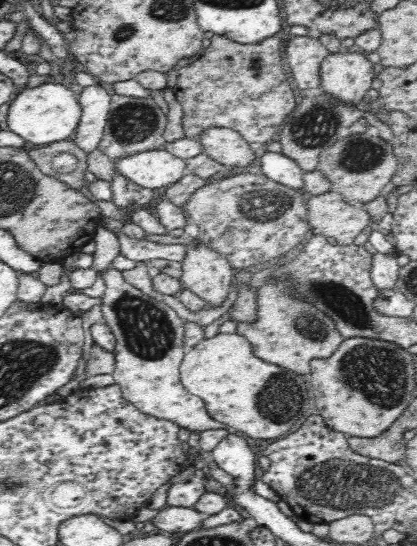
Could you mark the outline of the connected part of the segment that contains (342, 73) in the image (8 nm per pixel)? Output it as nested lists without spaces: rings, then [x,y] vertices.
[[[345,49],[329,53],[319,75],[323,92],[348,105],[362,106],[372,96],[374,63],[364,54]]]

